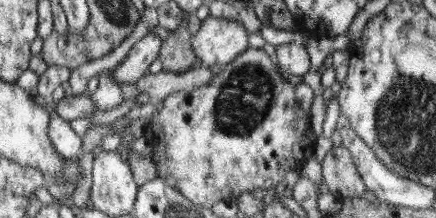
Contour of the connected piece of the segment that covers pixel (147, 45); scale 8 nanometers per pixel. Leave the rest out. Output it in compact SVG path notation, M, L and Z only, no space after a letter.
M147 32L140 41L133 45L119 66L111 70L110 75L119 85L123 82L135 83L142 76L150 73L149 66L160 55L161 47L161 38L154 33Z

